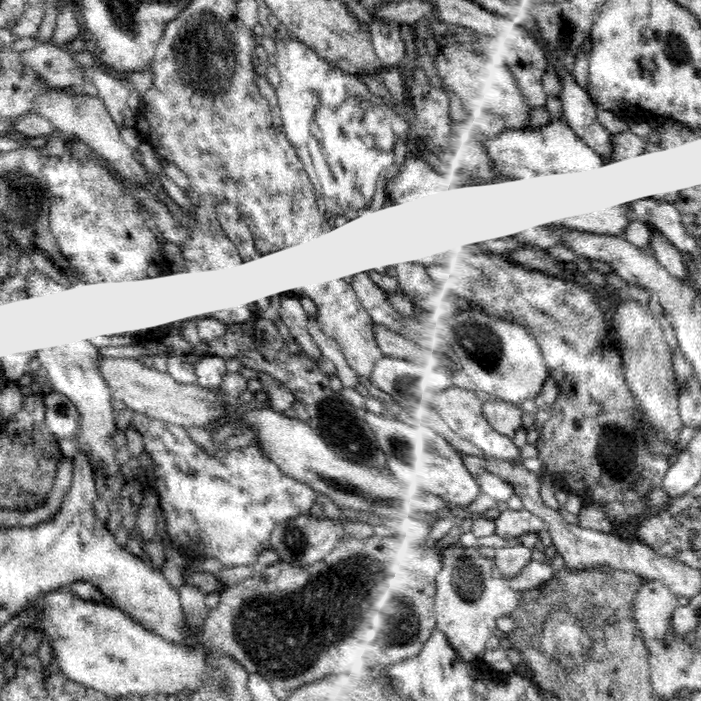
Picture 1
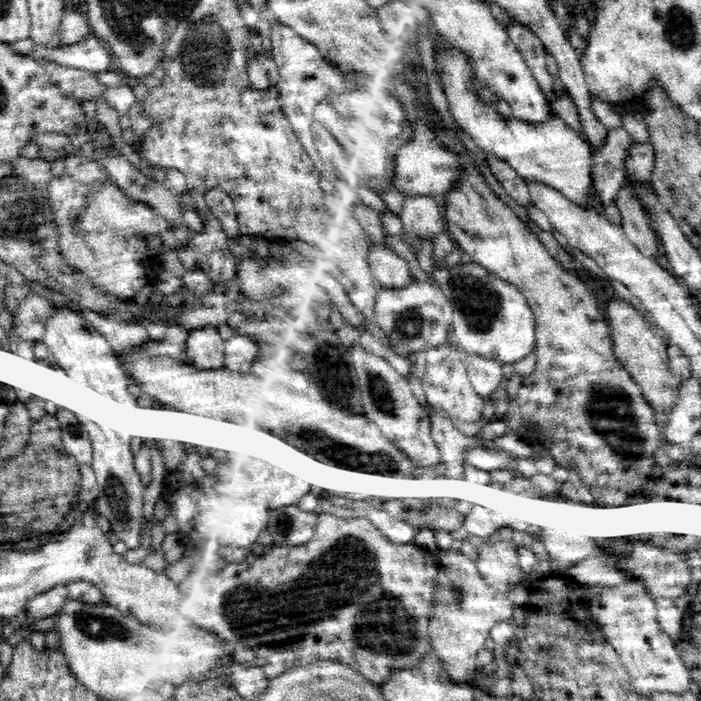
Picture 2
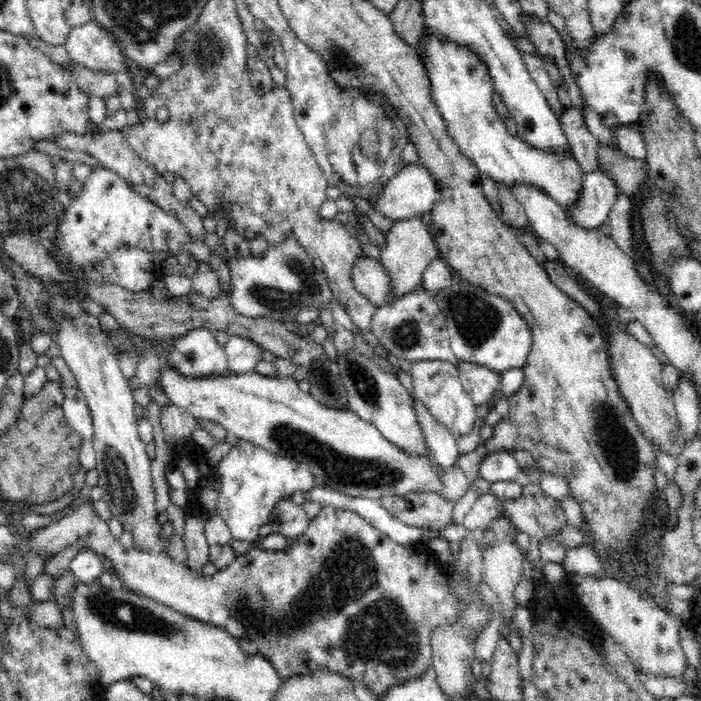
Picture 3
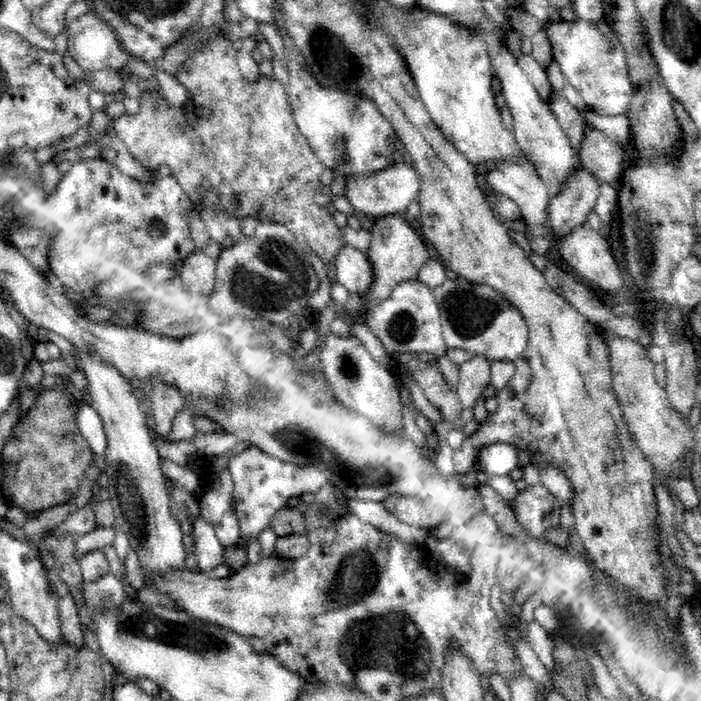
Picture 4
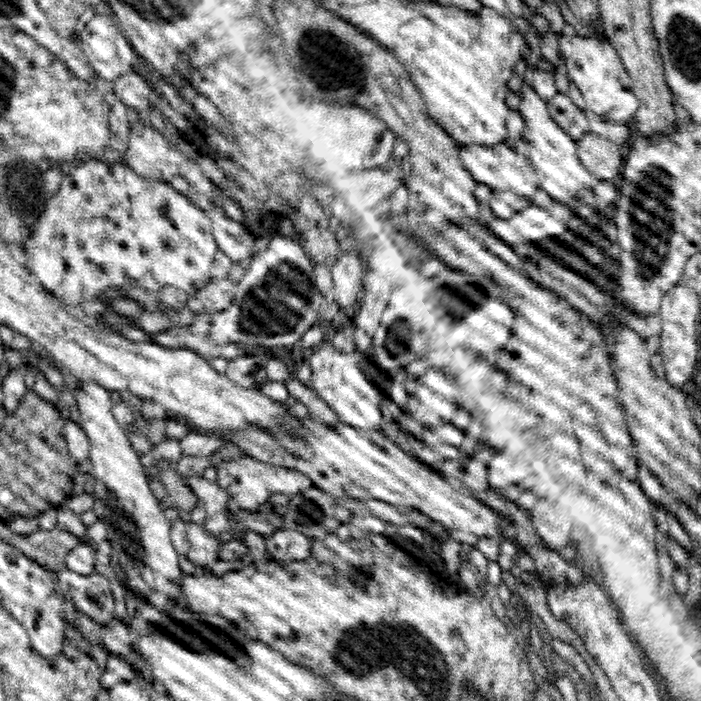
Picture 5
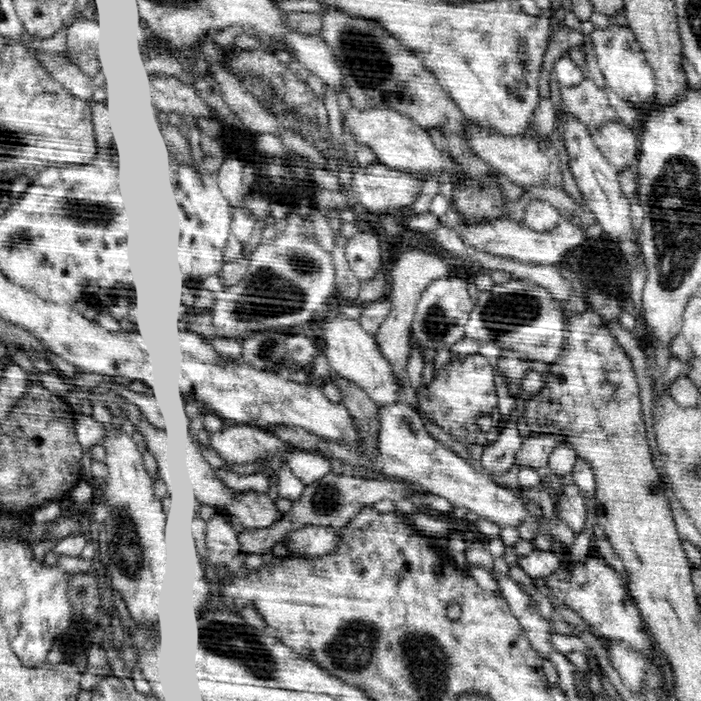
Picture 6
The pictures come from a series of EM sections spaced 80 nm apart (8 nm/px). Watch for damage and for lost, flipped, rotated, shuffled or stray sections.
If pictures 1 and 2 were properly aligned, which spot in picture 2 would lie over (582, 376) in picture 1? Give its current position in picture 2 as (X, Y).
(569, 343)

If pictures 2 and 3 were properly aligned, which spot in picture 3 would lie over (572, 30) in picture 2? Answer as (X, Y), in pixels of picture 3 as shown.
(580, 55)

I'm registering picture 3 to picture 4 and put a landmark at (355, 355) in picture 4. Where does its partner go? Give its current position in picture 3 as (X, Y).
(363, 360)

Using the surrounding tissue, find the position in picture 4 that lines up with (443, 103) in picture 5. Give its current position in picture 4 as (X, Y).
(438, 104)

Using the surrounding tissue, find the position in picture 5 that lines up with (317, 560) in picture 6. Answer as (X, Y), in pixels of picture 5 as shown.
(306, 567)

